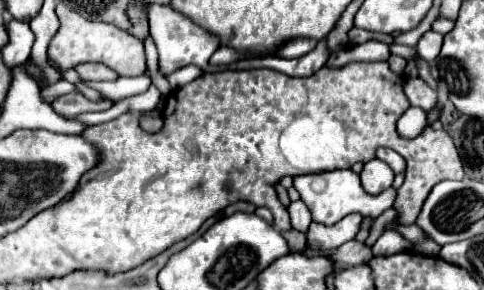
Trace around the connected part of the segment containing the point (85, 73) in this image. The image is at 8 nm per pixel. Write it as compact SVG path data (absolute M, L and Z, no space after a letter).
M98 63L78 65L76 71L80 73L80 79L98 79L100 75L116 75L116 73L112 73L106 65L98 65Z

